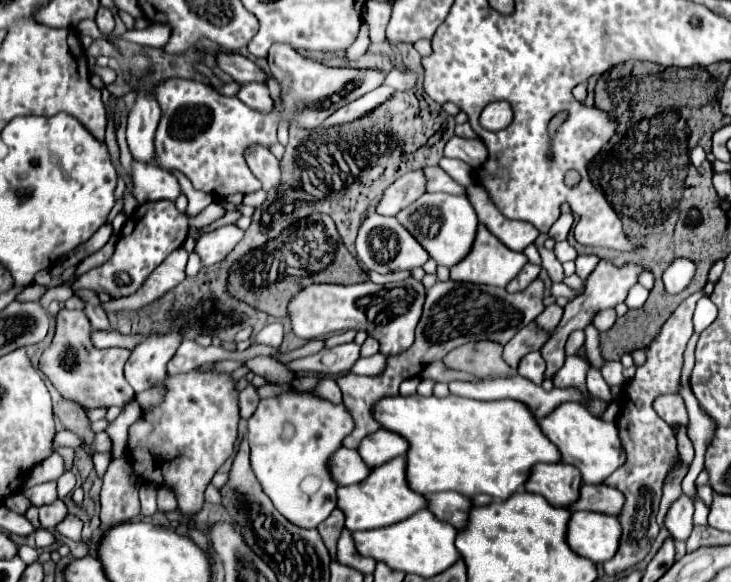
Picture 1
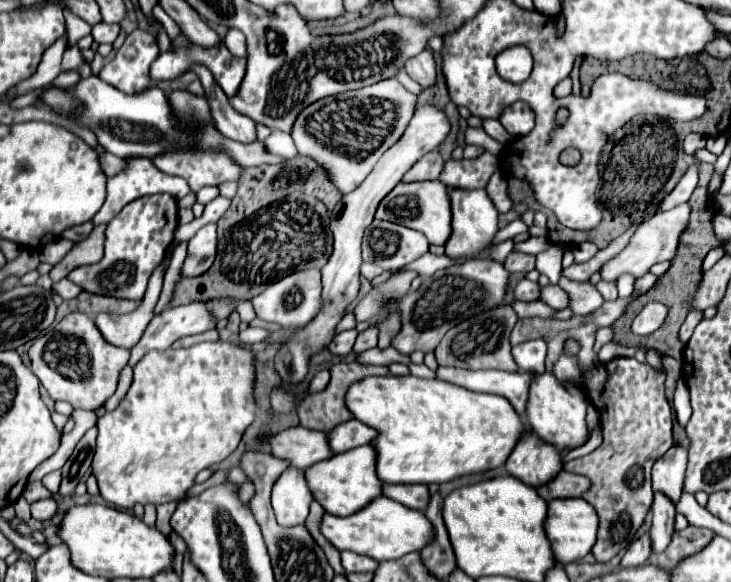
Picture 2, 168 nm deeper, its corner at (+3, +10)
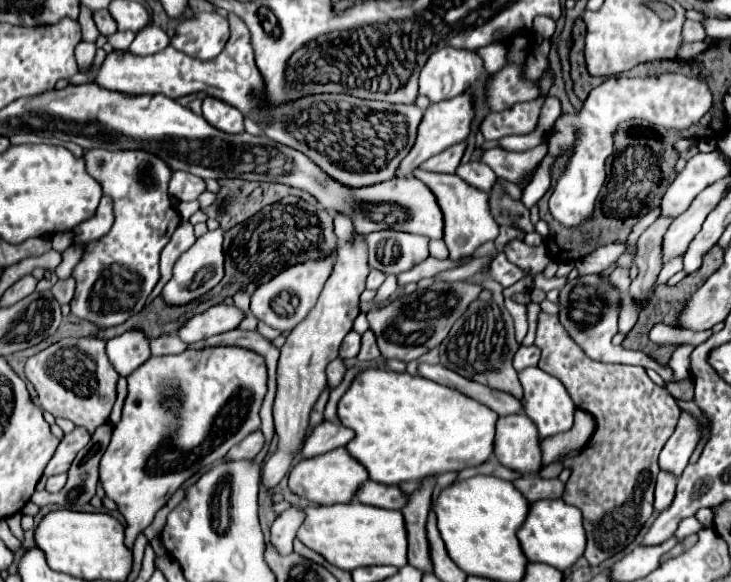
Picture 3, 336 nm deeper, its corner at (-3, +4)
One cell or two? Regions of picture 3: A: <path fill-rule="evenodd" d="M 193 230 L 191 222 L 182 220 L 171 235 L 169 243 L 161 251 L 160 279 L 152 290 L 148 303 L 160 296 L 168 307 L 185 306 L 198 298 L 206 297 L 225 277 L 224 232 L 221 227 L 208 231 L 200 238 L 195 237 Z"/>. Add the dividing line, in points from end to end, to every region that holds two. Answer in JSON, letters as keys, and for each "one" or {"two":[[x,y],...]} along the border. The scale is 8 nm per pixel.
{"A":{"two":[[197,238],[174,262],[170,277],[162,286],[160,295]]}}

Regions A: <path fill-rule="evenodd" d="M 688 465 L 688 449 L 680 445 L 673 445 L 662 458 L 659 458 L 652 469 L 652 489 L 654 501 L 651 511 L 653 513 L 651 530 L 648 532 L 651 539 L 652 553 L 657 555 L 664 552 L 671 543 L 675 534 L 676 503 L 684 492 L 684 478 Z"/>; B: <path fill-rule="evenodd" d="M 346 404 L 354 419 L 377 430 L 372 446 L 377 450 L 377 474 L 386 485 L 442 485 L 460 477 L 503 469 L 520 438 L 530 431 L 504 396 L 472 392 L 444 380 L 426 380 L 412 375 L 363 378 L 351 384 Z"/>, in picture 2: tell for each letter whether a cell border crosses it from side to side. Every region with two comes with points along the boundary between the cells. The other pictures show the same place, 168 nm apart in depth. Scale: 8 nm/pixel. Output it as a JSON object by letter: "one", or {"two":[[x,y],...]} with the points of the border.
{"A":{"two":[[654,493],[660,492],[664,494],[674,504]]},"B":"one"}

